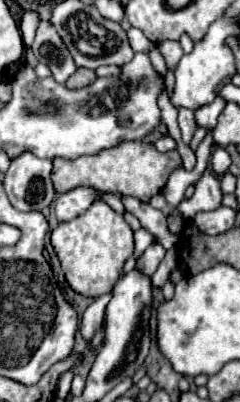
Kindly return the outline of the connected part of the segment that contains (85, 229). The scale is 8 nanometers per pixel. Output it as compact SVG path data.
M97 200L81 218L61 222L51 234L51 244L59 256L67 284L77 294L97 298L113 290L123 264L133 254L133 230L123 216L113 212L103 200Z

